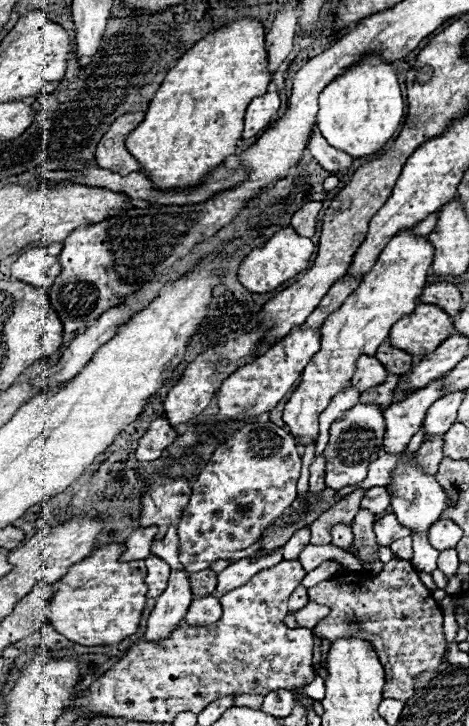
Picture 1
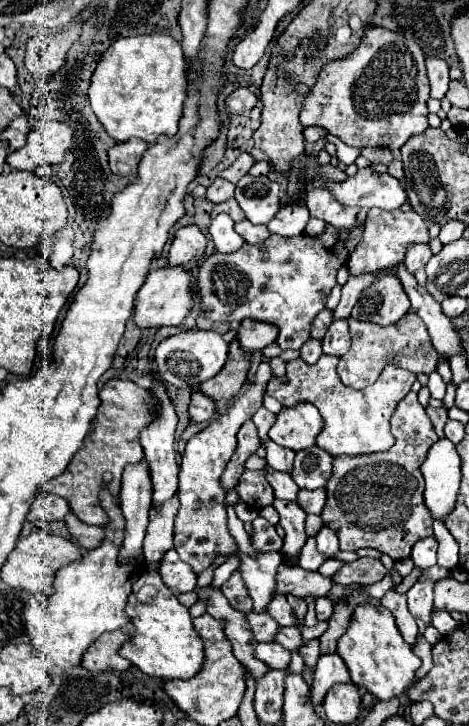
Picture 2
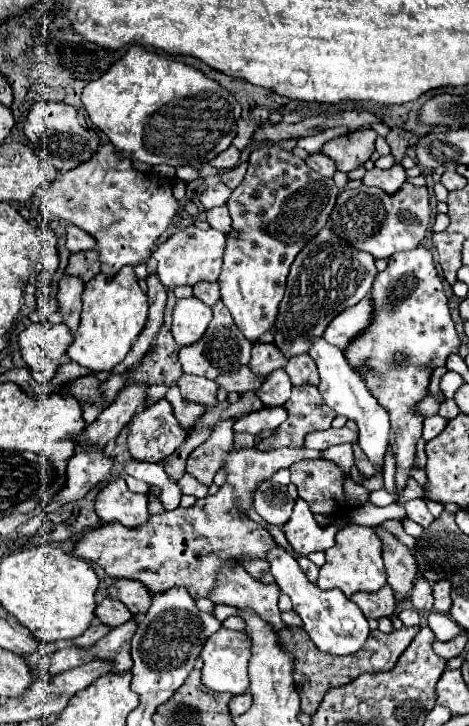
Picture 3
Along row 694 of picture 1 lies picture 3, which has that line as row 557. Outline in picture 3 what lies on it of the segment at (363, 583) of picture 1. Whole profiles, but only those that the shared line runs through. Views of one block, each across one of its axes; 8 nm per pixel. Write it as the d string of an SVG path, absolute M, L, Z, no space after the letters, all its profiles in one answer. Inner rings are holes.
M380 526L376 528L382 546L384 546L384 564L386 564L386 574L388 574L388 584L392 586L396 600L404 600L408 590L412 588L414 578L418 576L416 562L410 554L410 550L398 542L390 532L382 530Z

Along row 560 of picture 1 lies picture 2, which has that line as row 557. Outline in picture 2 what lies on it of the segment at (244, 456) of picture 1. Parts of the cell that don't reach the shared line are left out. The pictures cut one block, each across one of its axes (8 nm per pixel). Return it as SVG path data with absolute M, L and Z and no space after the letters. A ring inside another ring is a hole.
M262 362L258 366L254 384L240 394L232 406L226 410L226 414L218 416L214 422L210 422L204 430L194 434L186 442L186 450L182 454L180 462L180 476L178 476L178 492L176 496L180 498L180 512L176 516L176 528L174 528L174 548L180 554L184 562L190 564L194 572L206 570L216 554L234 554L236 552L236 542L228 534L226 526L226 508L224 508L224 498L226 492L220 488L220 476L228 464L228 460L234 454L236 448L236 434L240 426L262 406L262 396L264 388L270 382L272 372L268 362Z

